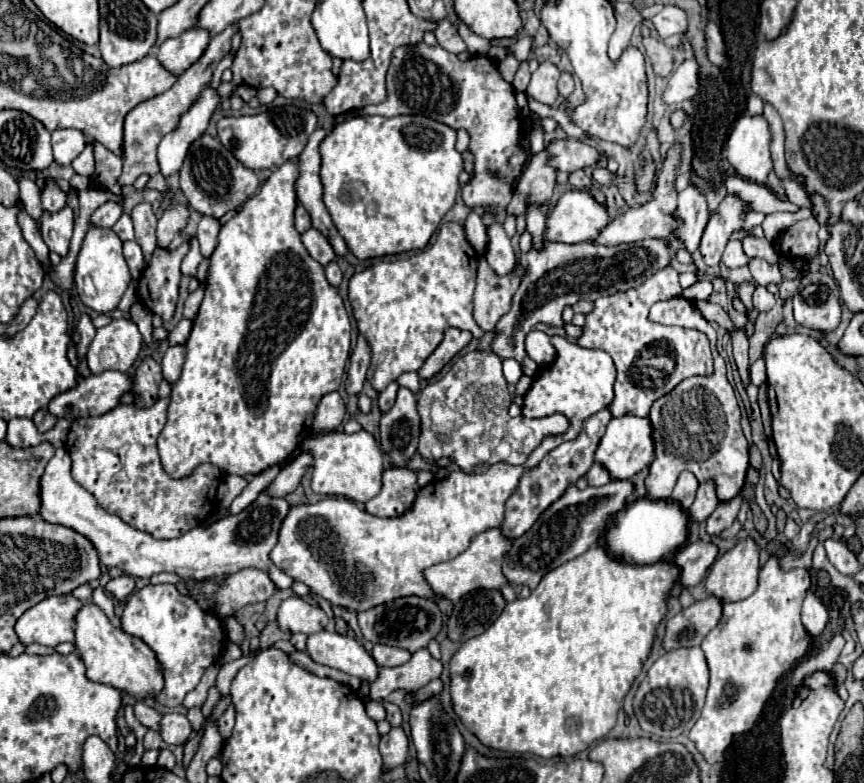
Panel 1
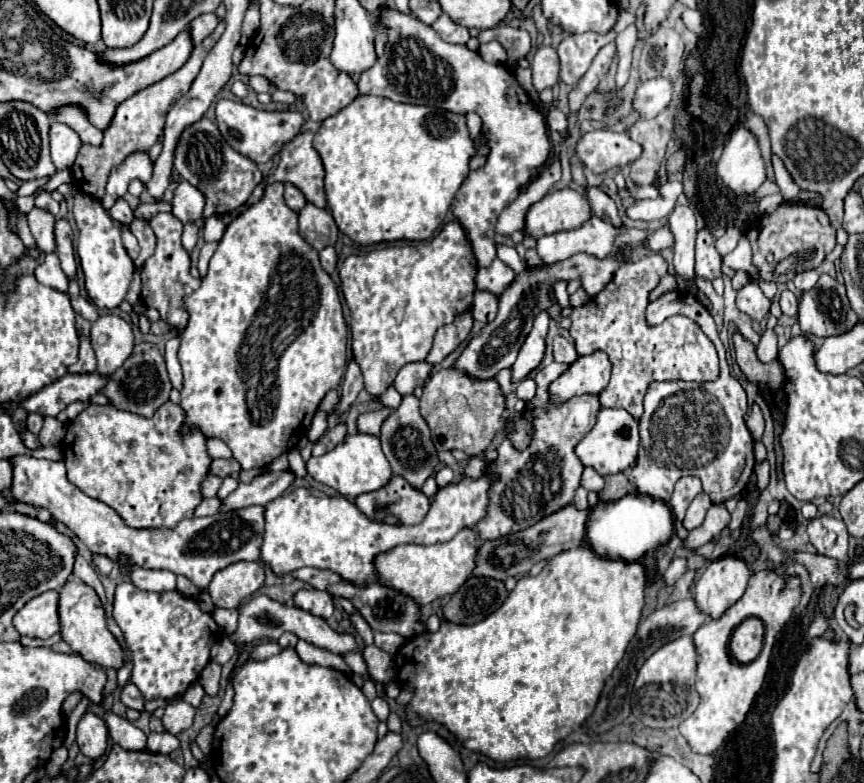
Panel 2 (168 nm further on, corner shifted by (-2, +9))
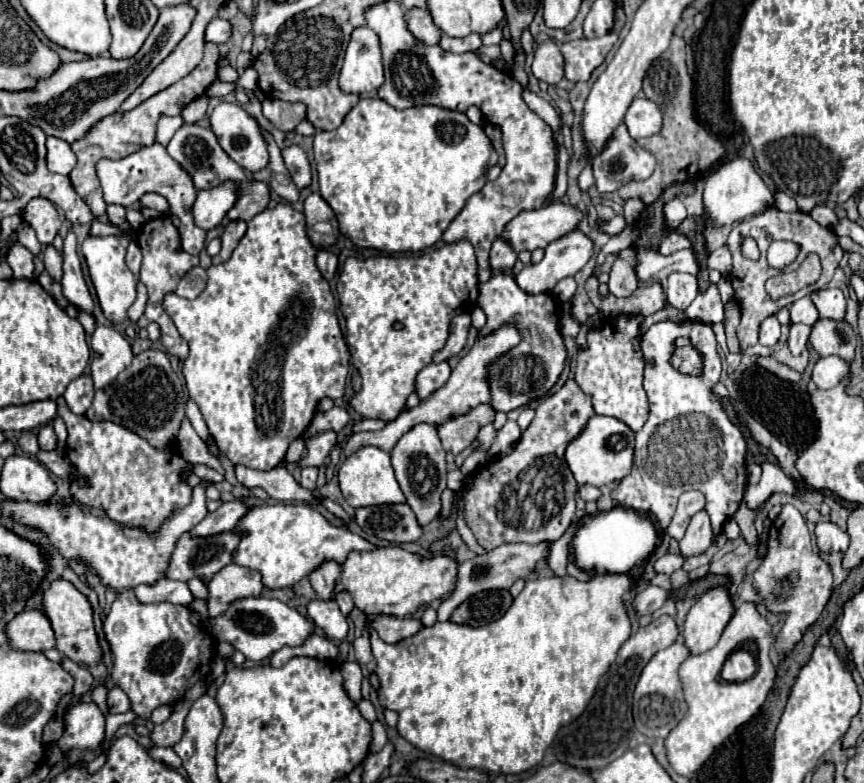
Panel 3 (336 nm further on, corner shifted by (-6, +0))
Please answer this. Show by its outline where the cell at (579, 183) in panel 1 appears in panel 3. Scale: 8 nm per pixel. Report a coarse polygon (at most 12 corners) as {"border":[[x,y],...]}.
{"border":[[631,247],[613,263],[609,291],[629,297],[637,289]]}

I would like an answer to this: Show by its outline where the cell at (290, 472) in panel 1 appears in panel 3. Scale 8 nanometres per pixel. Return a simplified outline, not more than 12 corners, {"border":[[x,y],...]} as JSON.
{"border":[[241,501],[223,503],[189,533],[211,537],[231,531],[247,513]]}

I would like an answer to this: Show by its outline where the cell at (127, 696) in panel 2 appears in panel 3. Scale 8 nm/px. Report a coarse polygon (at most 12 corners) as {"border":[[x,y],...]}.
{"border":[[119,687],[107,693],[109,713],[131,709],[127,695]]}

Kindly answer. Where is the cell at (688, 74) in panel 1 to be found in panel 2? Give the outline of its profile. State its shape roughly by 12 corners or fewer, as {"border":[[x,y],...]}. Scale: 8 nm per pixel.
{"border":[[659,76],[637,88],[633,106],[653,118],[669,106],[673,82]]}

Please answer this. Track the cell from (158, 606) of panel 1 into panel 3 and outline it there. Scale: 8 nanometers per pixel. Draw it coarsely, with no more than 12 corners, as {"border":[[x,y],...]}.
{"border":[[117,595],[109,679],[149,719],[207,677],[213,637],[187,607]]}

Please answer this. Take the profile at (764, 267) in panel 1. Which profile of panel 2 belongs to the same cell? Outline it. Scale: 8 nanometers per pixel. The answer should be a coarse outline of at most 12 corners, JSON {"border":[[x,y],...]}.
{"border":[[791,290],[781,292],[779,304],[783,314],[797,312],[797,298]]}

